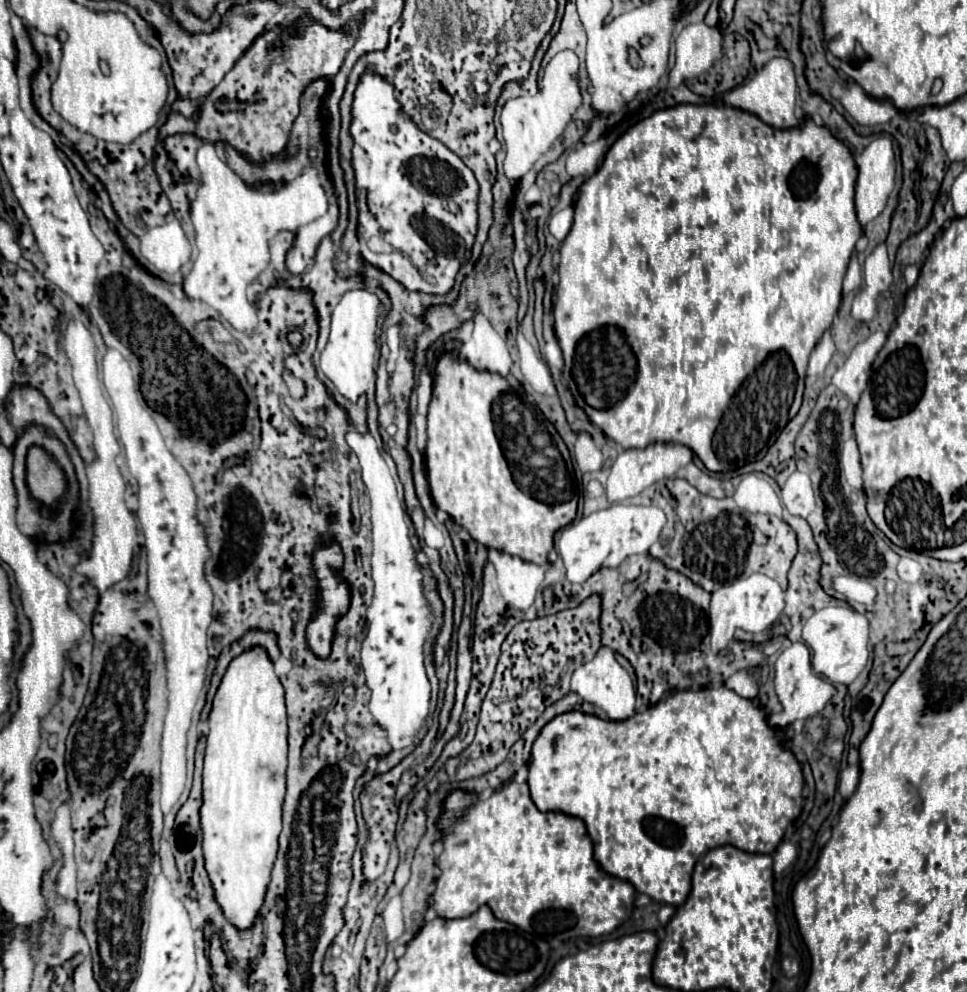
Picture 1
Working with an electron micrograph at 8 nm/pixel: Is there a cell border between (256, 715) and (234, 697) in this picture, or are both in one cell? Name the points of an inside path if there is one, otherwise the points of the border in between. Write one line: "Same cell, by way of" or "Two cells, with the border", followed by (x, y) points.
Same cell, by way of (249, 700)

